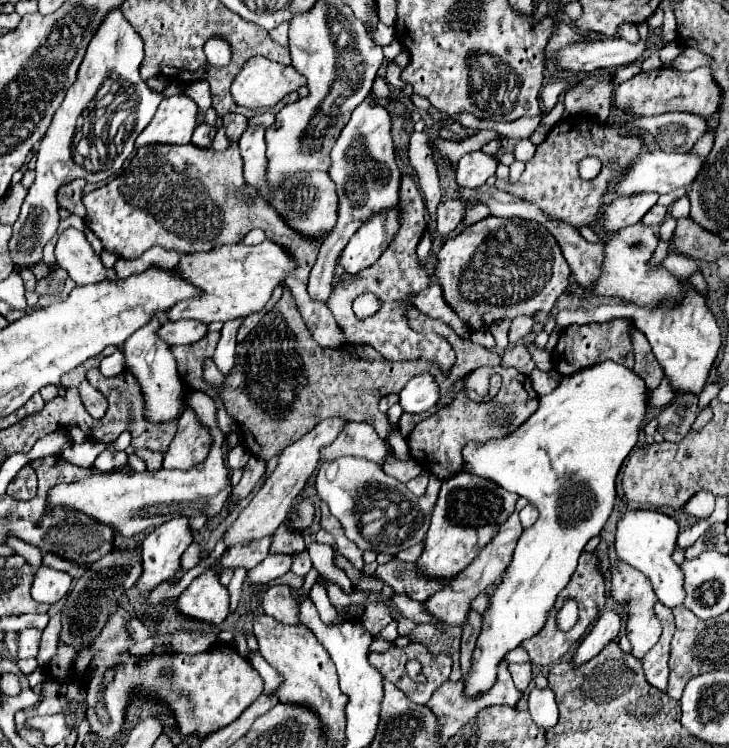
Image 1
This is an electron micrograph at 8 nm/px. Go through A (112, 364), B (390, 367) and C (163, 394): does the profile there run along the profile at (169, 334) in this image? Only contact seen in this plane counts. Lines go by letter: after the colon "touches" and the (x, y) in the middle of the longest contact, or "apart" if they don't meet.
A: apart
B: touches (191, 343)
C: touches (160, 336)

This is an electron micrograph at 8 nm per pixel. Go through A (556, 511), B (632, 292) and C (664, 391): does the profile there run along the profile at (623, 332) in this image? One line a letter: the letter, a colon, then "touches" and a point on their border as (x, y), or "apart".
A: touches (597, 364)
B: apart
C: apart

